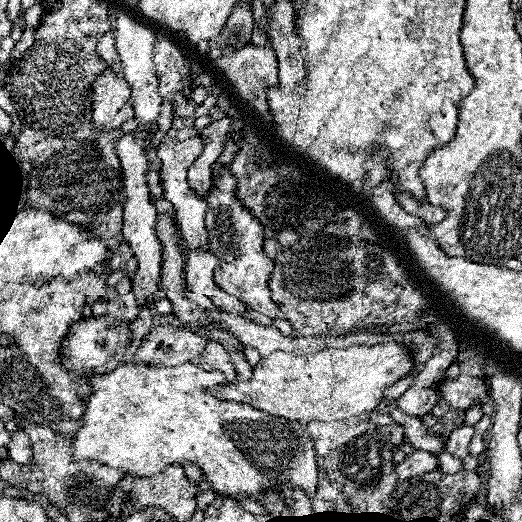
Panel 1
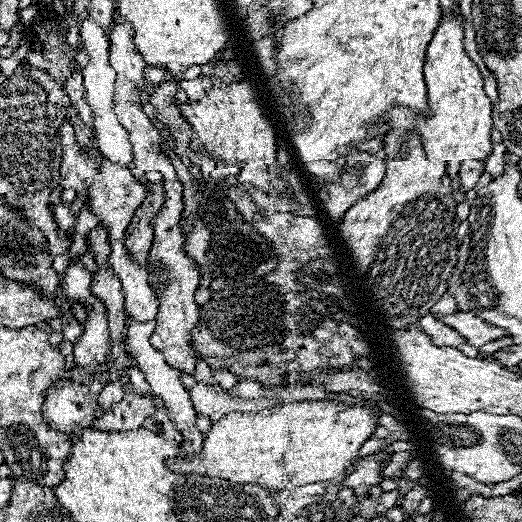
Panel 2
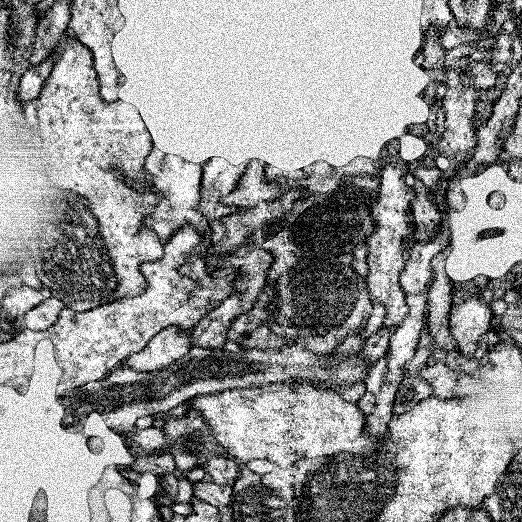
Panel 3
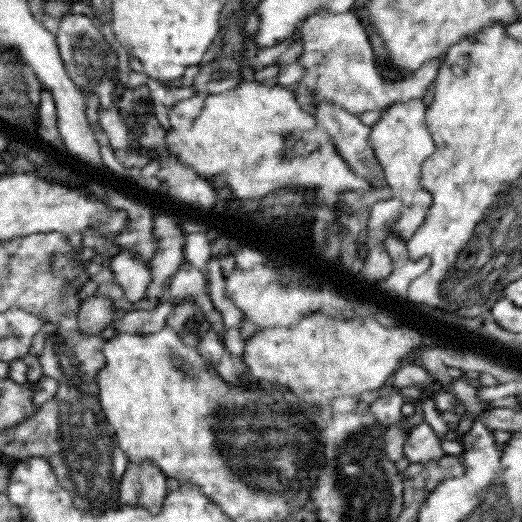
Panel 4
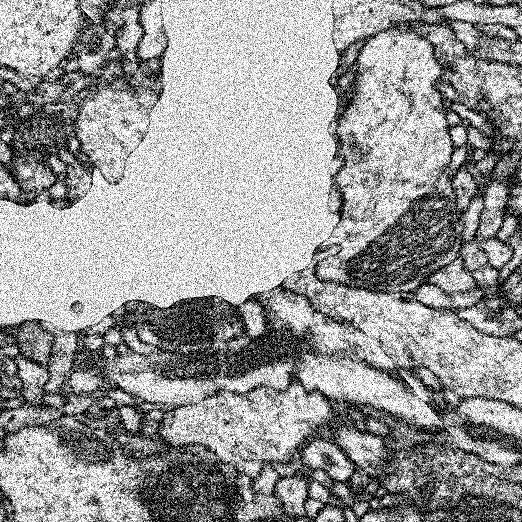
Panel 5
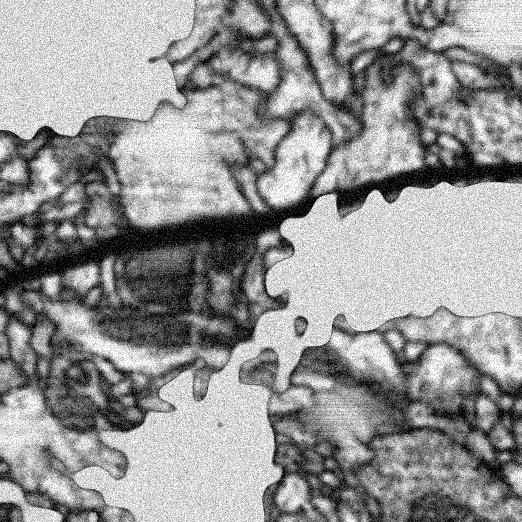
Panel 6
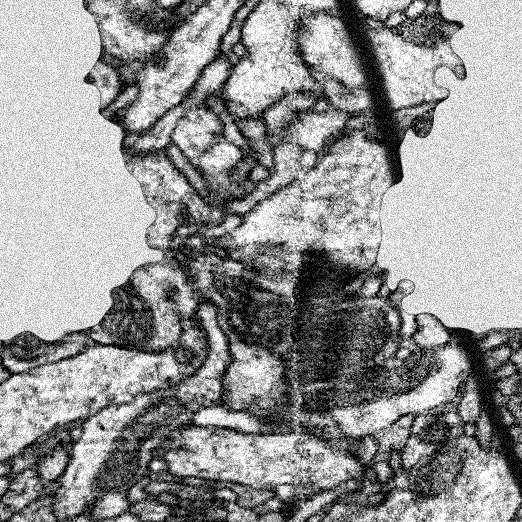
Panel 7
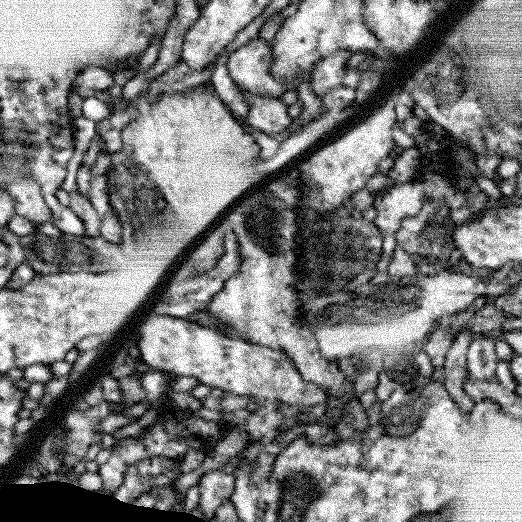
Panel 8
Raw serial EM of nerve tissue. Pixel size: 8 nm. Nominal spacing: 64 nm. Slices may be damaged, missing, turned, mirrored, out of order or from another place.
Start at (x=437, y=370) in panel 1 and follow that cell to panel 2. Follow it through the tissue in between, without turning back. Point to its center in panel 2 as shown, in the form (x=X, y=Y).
(x=367, y=475)

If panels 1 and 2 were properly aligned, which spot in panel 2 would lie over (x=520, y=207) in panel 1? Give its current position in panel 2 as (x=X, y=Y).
(x=431, y=257)

